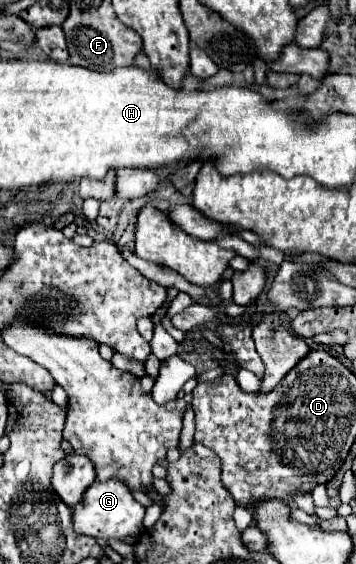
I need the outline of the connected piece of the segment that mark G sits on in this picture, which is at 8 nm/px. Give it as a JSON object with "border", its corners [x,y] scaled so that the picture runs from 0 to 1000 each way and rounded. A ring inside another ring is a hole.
{"border":[[[267,853],[239,871],[228,895],[205,902],[205,938],[228,949],[250,949],[267,956],[346,956],[357,949],[385,952],[402,941],[402,913],[407,899],[374,885],[368,871],[340,853]]]}

